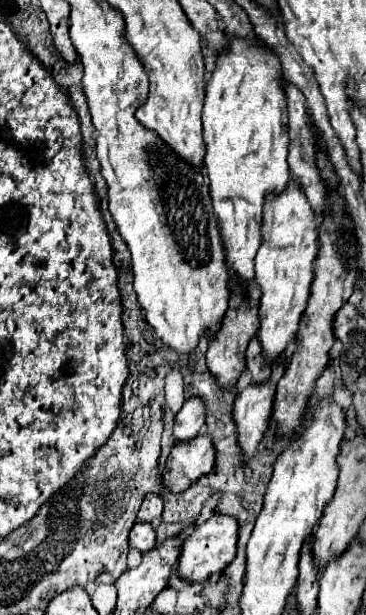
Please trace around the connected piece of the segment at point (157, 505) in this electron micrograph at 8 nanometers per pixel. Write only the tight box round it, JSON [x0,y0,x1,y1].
[138,493,164,521]

